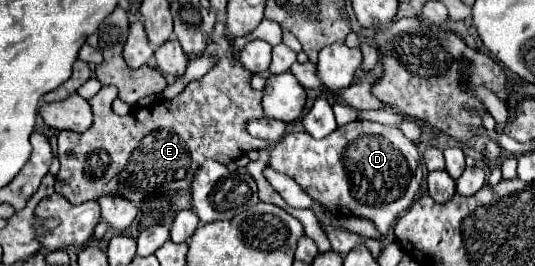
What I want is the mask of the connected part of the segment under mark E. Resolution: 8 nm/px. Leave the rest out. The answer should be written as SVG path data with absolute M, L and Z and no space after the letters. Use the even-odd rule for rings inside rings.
M217 18L213 30L213 42L207 44L203 56L219 56L219 62L195 82L189 82L185 90L173 100L159 100L151 106L143 106L137 112L127 116L117 116L111 110L111 102L117 98L115 86L103 86L91 100L93 108L93 124L85 132L59 132L59 162L61 170L55 180L55 192L63 194L71 204L81 204L87 200L97 200L101 194L117 194L125 196L131 202L139 202L151 190L189 190L193 182L193 174L205 160L217 160L229 164L229 160L237 160L251 150L267 148L265 140L253 138L245 130L245 122L249 118L265 116L261 106L261 92L249 86L251 72L241 66L239 60L233 58L231 42L225 36L225 18Z

